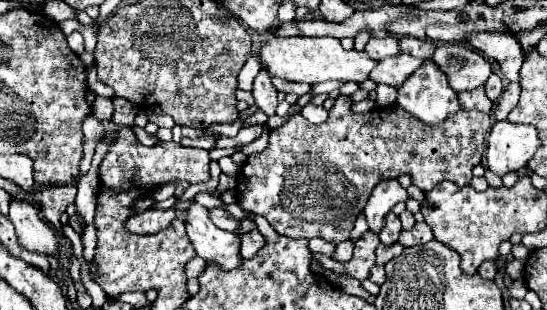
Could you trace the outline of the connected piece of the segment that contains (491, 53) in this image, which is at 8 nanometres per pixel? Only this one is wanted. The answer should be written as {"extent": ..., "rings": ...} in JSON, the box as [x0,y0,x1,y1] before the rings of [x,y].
{"extent":[467,34,523,82],"rings":[[[475,34],[467,38],[471,46],[483,52],[485,58],[497,60],[501,72],[509,82],[519,82],[519,70],[523,66],[523,48],[513,34]]]}

